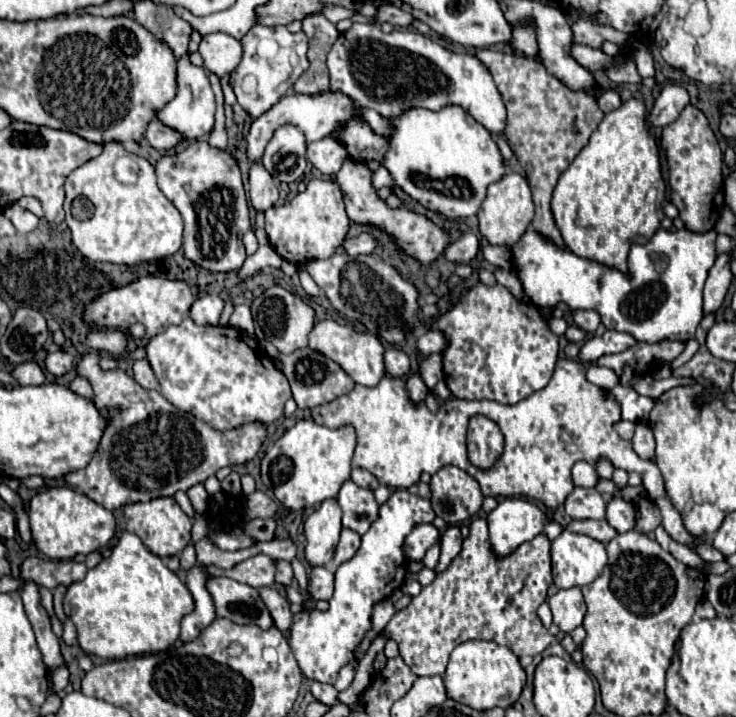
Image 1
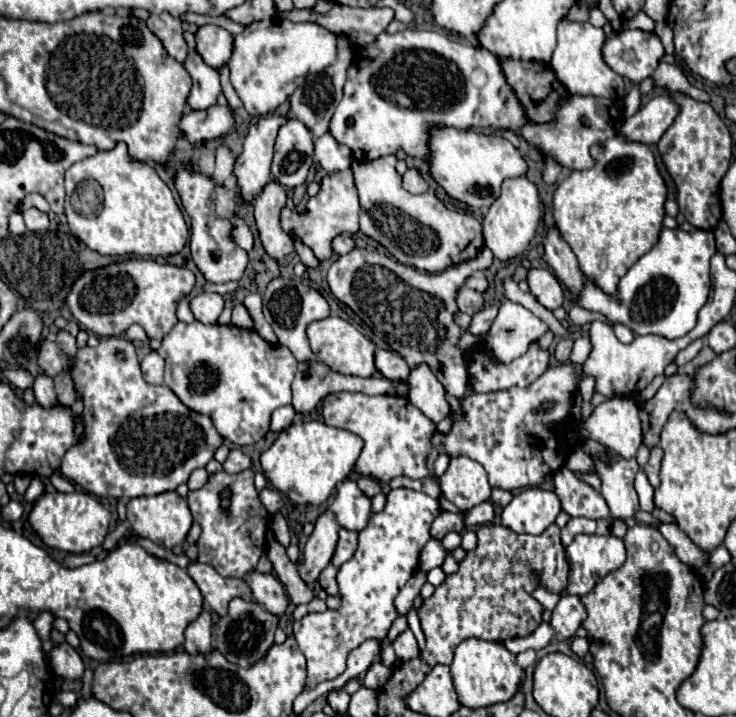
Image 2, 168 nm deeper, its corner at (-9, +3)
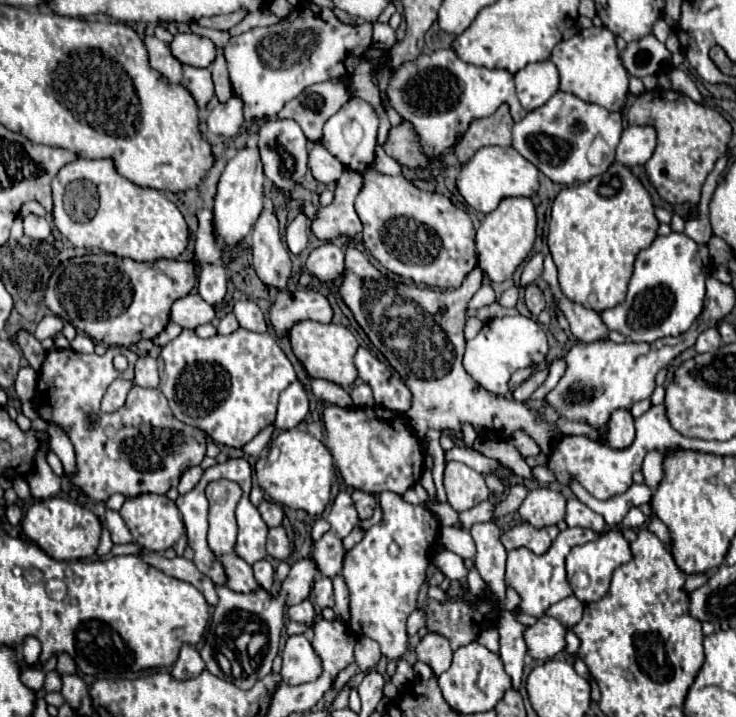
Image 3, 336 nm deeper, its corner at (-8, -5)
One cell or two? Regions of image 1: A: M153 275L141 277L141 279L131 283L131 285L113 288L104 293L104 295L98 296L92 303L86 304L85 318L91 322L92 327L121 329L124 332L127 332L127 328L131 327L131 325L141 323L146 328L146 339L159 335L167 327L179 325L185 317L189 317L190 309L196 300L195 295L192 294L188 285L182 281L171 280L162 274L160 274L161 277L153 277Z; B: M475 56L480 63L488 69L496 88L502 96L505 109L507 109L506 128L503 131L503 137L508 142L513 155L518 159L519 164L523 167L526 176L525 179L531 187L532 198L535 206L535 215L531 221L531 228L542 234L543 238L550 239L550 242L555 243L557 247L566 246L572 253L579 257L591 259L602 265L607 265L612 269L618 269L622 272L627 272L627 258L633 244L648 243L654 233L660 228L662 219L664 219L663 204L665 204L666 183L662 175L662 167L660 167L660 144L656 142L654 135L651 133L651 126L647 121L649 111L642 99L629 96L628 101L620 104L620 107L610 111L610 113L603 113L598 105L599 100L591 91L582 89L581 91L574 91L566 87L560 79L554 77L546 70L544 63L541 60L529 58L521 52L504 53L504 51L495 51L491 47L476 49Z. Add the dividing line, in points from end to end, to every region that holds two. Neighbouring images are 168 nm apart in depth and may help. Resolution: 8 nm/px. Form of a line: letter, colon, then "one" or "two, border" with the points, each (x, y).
A: one
B: two, border (605, 114), (590, 133), (586, 144), (559, 175), (553, 188), (550, 210), (565, 245)

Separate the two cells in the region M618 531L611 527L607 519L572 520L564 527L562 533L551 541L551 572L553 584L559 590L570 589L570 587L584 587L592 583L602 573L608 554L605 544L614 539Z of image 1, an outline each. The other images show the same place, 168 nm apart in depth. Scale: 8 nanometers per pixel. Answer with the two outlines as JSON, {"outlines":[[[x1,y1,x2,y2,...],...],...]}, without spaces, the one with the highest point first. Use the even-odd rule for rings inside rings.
{"outlines":[[[607,519,572,520,566,528,574,533,588,535,588,537,592,537,592,539,596,539,602,544,608,544,611,539,619,535]],[[564,527,562,533,551,541,551,572,553,584,559,590,570,589,570,587,582,588,584,585,592,583,600,576,606,562,608,562,608,554,605,544,588,535,574,533]]]}

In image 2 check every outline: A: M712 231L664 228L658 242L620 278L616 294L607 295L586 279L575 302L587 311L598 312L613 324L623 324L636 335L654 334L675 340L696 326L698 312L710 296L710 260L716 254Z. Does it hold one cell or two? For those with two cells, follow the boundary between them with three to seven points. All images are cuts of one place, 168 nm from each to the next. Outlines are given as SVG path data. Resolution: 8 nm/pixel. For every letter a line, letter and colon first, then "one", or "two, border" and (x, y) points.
A: one

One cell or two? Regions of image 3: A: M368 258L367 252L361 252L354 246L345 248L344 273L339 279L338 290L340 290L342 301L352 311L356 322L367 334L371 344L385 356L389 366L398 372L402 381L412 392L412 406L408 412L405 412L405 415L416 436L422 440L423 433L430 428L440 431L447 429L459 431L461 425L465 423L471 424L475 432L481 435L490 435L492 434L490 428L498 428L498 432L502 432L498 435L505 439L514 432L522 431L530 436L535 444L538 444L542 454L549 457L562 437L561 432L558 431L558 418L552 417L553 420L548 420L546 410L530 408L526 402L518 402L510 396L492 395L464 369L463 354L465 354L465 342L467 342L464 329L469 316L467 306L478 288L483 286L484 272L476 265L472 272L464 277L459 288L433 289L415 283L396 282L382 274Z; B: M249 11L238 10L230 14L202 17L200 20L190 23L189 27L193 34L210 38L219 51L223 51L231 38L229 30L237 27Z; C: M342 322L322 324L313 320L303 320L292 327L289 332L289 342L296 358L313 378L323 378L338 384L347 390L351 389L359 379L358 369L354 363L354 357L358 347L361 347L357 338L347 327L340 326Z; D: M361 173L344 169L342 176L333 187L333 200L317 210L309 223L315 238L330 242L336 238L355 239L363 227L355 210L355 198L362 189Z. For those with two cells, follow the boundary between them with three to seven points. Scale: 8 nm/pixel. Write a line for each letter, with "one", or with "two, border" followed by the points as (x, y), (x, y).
A: one
B: two, border (196, 21), (205, 27), (228, 31)
C: one
D: one

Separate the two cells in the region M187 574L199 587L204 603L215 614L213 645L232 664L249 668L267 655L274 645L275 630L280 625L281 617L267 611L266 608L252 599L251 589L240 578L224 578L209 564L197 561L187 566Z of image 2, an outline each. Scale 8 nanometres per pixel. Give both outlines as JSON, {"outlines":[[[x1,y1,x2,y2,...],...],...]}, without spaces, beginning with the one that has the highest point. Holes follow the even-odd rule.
{"outlines":[[[197,561,187,566,187,574,193,578,199,587,204,603,215,616,226,616,228,604,234,598,241,597,252,601,251,589,240,578,224,578,209,564]],[[234,598,228,604,226,616,216,616,213,632,214,649,221,652,232,664,249,668,267,655,274,645,275,630,280,625,281,617,267,611,257,601]]]}

